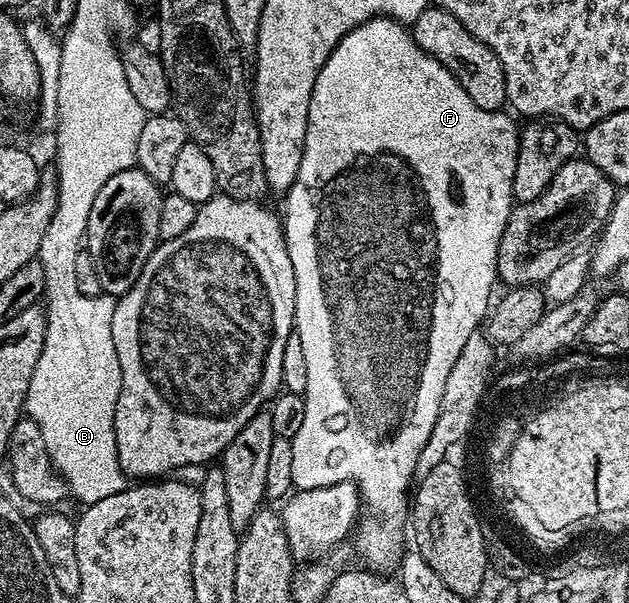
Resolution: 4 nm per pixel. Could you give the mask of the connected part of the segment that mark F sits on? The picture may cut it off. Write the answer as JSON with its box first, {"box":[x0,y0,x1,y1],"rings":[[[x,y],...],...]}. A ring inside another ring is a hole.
{"box":[283,17,519,572],"rings":[[[379,17],[367,20],[362,26],[357,26],[331,52],[327,64],[319,72],[315,80],[315,88],[311,92],[311,108],[309,109],[309,119],[307,120],[307,136],[303,144],[303,160],[299,160],[299,172],[291,184],[291,188],[284,195],[285,214],[283,210],[283,225],[285,228],[285,243],[291,256],[291,268],[295,268],[295,312],[293,313],[293,325],[299,340],[303,343],[303,352],[307,359],[307,388],[304,392],[305,411],[303,412],[303,424],[299,427],[299,432],[295,432],[292,438],[293,443],[293,485],[297,488],[308,488],[311,486],[330,486],[340,482],[356,482],[357,488],[361,492],[361,505],[363,513],[359,518],[359,531],[361,530],[361,554],[366,558],[368,565],[373,568],[380,568],[382,571],[389,572],[389,569],[400,567],[401,555],[407,534],[401,529],[407,526],[407,511],[411,506],[411,487],[415,482],[416,461],[419,460],[419,452],[423,451],[423,446],[427,444],[431,430],[435,426],[436,417],[440,412],[440,400],[444,396],[444,385],[447,384],[448,373],[451,372],[452,365],[459,357],[459,352],[463,351],[468,337],[479,330],[479,327],[486,321],[487,315],[491,310],[491,299],[493,294],[493,282],[498,281],[497,276],[497,253],[499,252],[499,240],[503,236],[505,221],[509,219],[509,214],[515,205],[513,201],[513,177],[515,176],[515,160],[517,159],[517,136],[519,133],[518,123],[513,123],[511,119],[501,110],[484,110],[479,108],[471,100],[471,96],[451,76],[451,72],[439,60],[435,60],[413,38],[412,33],[402,23],[394,18]]]}

